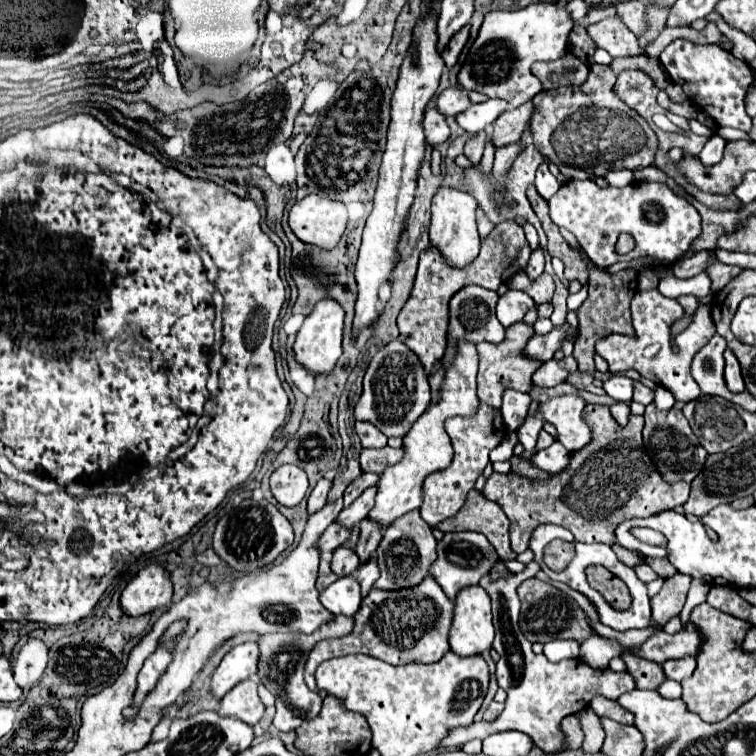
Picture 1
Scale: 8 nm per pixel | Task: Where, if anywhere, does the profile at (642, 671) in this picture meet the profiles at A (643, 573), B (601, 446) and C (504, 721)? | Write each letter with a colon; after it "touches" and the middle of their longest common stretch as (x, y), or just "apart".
A: apart
B: apart
C: touches (632, 677)

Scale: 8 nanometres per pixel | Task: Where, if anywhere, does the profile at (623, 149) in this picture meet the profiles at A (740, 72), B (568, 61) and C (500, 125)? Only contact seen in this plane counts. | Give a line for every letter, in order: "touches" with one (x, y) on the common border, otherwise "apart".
A: touches (665, 69)
B: touches (569, 84)
C: touches (532, 115)

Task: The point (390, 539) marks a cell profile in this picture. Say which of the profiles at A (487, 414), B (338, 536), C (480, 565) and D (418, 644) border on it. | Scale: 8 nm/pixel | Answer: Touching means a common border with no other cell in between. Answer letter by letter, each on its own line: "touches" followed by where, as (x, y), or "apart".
A: touches (424, 519)
B: apart
C: touches (435, 558)
D: touches (403, 588)

